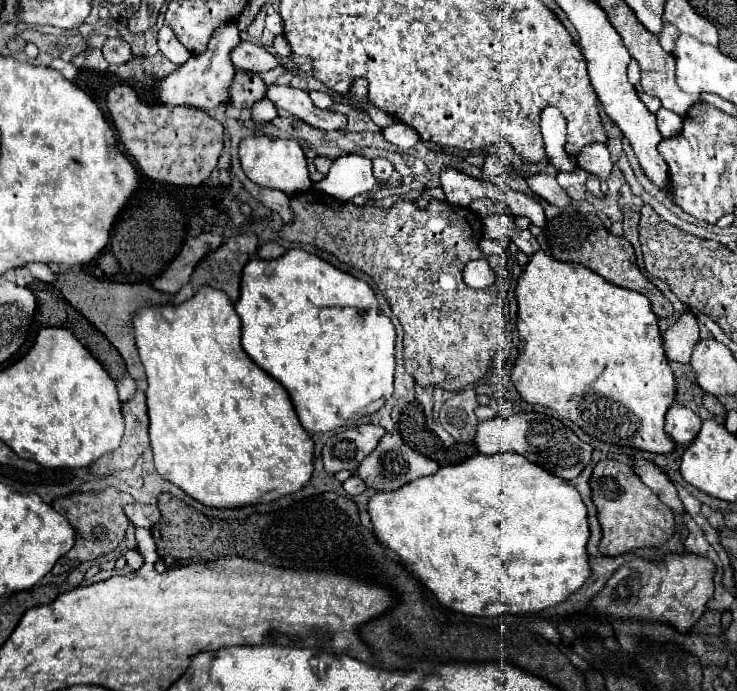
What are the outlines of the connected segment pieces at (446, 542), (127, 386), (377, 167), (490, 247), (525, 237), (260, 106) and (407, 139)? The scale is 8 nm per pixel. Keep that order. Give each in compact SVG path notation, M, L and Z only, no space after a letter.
M478 453L460 465L440 467L434 475L420 477L400 487L398 491L376 493L368 503L368 513L370 513L374 531L380 537L380 541L388 545L392 551L396 551L406 561L406 565L412 569L412 573L418 575L422 583L426 583L426 587L438 597L438 601L452 611L460 611L466 615L478 615L478 617L530 615L534 611L542 611L542 609L548 609L548 607L554 607L566 601L590 577L590 563L588 563L590 555L586 551L586 545L590 539L590 527L588 527L588 509L582 501L582 495L568 481L544 471L542 467L530 463L526 457L518 453L500 453L500 455L480 455Z
M130 375L120 377L118 383L116 383L116 387L118 387L118 393L120 393L120 401L122 401L122 403L126 403L128 399L132 399L132 395L136 393L136 383L132 381Z
M382 157L374 159L374 175L376 175L378 183L388 181L388 177L390 177L390 173L392 173L392 171L394 171L394 167L390 165L390 161L388 161L388 159L382 159Z
M482 239L480 241L480 249L486 255L498 255L504 251L504 241L502 239Z
M516 229L516 231L512 231L510 239L512 239L512 241L516 243L516 247L518 247L520 251L524 251L526 255L534 255L534 253L540 249L540 245L538 245L536 237L534 237L530 231Z
M262 99L260 103L254 103L252 107L252 121L254 123L268 123L276 117L276 107L272 105L270 99Z
M394 123L394 125L386 127L386 129L382 129L382 135L384 135L384 139L388 143L392 143L392 145L396 145L400 149L410 149L410 147L414 147L418 143L416 131L412 127L408 127L408 125L404 125L404 123Z

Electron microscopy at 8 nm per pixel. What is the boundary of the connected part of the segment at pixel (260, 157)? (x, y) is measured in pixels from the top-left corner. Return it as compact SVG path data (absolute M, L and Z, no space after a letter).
M248 137L240 143L240 163L248 179L266 189L278 189L288 195L310 189L312 181L308 177L308 163L302 147L294 139L278 137Z

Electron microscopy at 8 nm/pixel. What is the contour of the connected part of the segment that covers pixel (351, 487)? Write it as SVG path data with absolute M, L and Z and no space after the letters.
M352 475L352 477L350 477L342 487L344 487L344 491L346 491L350 497L356 497L356 495L364 493L364 489L366 489L364 481L362 481L360 477L356 477L356 475Z

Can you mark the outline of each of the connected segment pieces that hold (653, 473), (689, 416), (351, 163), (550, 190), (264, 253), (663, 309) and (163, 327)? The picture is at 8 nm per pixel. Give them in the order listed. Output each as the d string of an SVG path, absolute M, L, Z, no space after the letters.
M634 459L632 463L634 463L634 471L638 473L638 477L644 479L644 483L660 497L662 503L672 507L674 515L682 515L686 511L682 501L678 499L678 491L674 483L654 463L648 463L644 459Z
M672 405L666 413L666 433L682 447L688 447L702 427L702 419L684 405Z
M350 153L338 157L330 167L330 173L314 187L334 199L350 201L356 195L372 191L374 185L376 179L372 175L372 161L364 155Z
M548 165L546 173L540 173L536 177L528 177L526 183L530 187L530 191L542 199L546 199L548 203L556 205L556 207L568 207L570 205L570 197L568 193L558 185L556 176L558 172L552 165Z
M268 241L268 243L264 243L264 245L258 249L258 257L262 257L262 259L278 259L284 251L286 251L286 249L284 249L282 245L278 245L278 243L274 243L274 241Z
M562 211L560 215L556 215L554 219L548 221L548 225L546 225L546 241L548 241L550 253L552 253L554 259L568 261L568 263L580 263L580 265L592 269L594 273L598 273L600 277L604 277L606 281L610 281L614 285L644 293L652 301L652 309L654 309L654 313L658 317L672 315L672 303L638 269L632 243L626 241L624 237L612 235L602 225L598 215L594 215L594 213L584 215L584 213L578 213L578 211Z
M204 287L196 297L184 301L182 305L170 307L144 307L136 313L134 319L134 333L136 333L136 345L140 351L140 359L144 363L146 375L148 375L148 415L150 415L150 445L154 451L154 465L162 479L178 485L186 495L200 501L206 507L216 509L228 509L228 507L246 507L248 503L270 503L272 499L280 499L284 495L300 491L312 477L314 471L314 441L312 435L306 433L306 429L300 425L298 415L294 411L292 399L288 391L266 371L262 371L244 351L240 345L240 319L234 311L234 305L230 303L228 295L222 291L214 291L212 287Z

